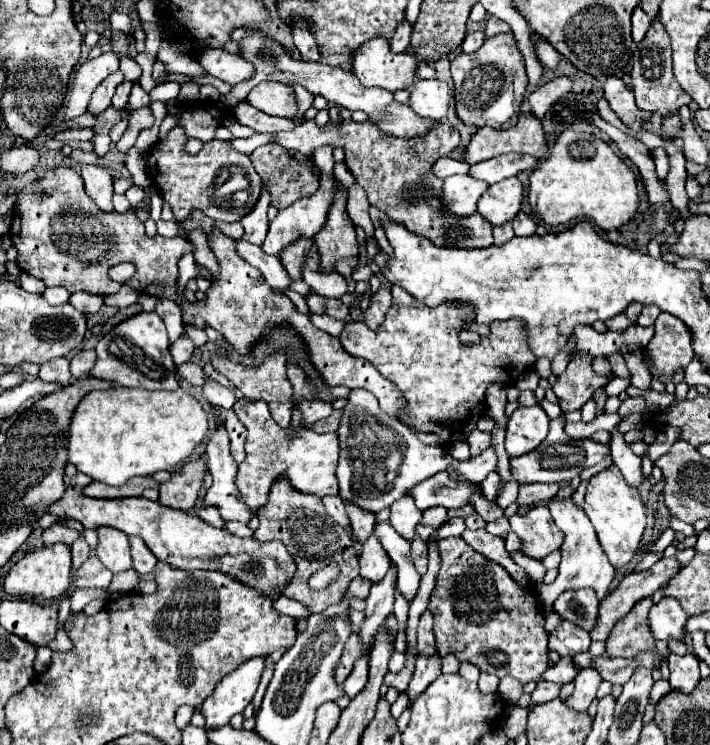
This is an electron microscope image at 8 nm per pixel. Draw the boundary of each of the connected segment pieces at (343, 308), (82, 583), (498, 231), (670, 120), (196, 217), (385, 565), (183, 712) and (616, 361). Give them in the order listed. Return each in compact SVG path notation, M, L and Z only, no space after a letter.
M330 298L328 304L326 304L326 314L336 318L336 320L342 320L346 322L350 318L350 308L342 302L342 300L336 300L336 298Z
M90 556L74 574L76 588L108 588L112 572L104 568L98 556Z
M510 222L504 224L504 226L496 226L496 228L494 228L494 244L496 244L496 246L506 244L512 236L514 236L514 232L512 232L512 224L510 224Z
M674 112L674 116L662 118L662 138L676 138L680 130L682 130L682 122L676 112Z
M200 210L190 212L190 216L182 222L182 228L184 228L186 232L190 232L190 230L194 230L194 228L202 228L208 236L212 234L212 226L214 226L214 222L212 222L208 216L204 216L204 212L200 212Z
M372 532L372 536L362 544L362 552L360 552L360 576L370 580L370 582L378 582L390 568L390 556L384 552L384 546L380 546L380 540L376 540L376 534Z
M180 706L178 712L176 712L176 726L178 728L186 728L188 722L190 722L190 718L192 718L192 714L194 714L192 706Z
M612 354L612 356L608 356L608 362L612 364L614 376L618 376L618 378L630 378L630 372L628 372L628 368L626 368L626 360L624 360L622 354Z

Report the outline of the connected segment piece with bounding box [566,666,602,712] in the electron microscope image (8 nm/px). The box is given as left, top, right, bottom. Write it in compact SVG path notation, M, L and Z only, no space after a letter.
M594 666L582 668L580 676L576 676L574 680L574 686L576 686L574 694L566 700L566 704L576 712L586 712L590 702L596 698L596 690L600 682L602 682L602 676Z

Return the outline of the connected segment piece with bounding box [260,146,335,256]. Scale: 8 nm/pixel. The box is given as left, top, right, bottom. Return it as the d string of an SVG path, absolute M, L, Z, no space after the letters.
M321 146L314 152L315 164L320 166L320 176L324 176L324 180L320 180L320 188L318 192L314 192L310 198L304 198L304 200L298 200L296 204L284 208L278 212L278 216L270 222L270 230L268 230L268 236L264 240L264 244L260 246L264 252L268 254L280 254L290 242L294 242L296 238L312 238L314 234L320 232L320 228L324 228L324 220L328 218L328 204L332 204L332 184L334 184L334 158L332 146Z

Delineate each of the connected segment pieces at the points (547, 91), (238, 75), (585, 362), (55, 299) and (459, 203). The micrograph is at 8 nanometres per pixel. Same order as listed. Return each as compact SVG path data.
M558 76L542 86L538 86L530 96L528 96L528 102L532 106L532 114L538 116L538 118L544 118L544 114L548 112L548 108L564 98L568 92L572 90L572 80L568 76Z
M208 48L206 52L200 52L200 56L196 60L204 66L204 70L210 76L216 76L216 78L228 82L230 86L246 82L248 78L254 76L254 70L256 70L252 66L252 62L244 60L238 54L230 54L226 50Z
M580 354L574 360L570 360L566 372L558 376L552 390L558 396L562 412L570 412L582 408L582 404L592 398L592 394L600 388L600 384L602 386L608 384L608 378L594 374L592 358Z
M56 286L56 288L46 288L46 290L42 292L42 296L48 300L48 304L52 304L52 306L58 306L58 304L64 304L64 302L68 302L68 298L70 298L70 292L68 292L66 288L60 288L60 286Z
M466 174L450 176L444 180L442 204L456 216L470 216L476 212L476 202L484 190L488 190L488 184L482 180L472 180L472 176Z

